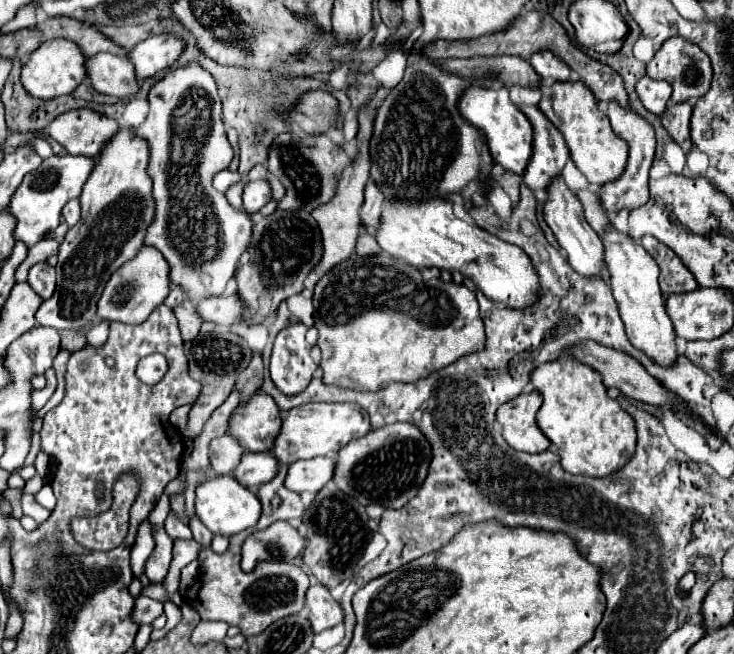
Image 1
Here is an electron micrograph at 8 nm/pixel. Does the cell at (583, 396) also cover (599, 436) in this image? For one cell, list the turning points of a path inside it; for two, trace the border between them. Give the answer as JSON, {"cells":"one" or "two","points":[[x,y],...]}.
{"cells":"one","points":[[589,422]]}

